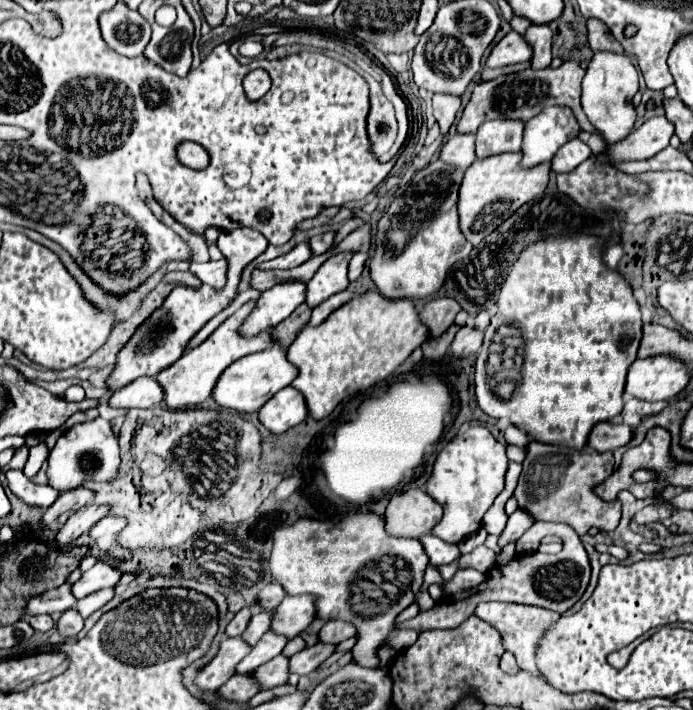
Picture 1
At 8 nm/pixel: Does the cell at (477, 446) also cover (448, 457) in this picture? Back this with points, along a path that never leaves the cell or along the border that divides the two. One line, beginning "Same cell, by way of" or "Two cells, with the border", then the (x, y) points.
Same cell, by way of (454, 450)

